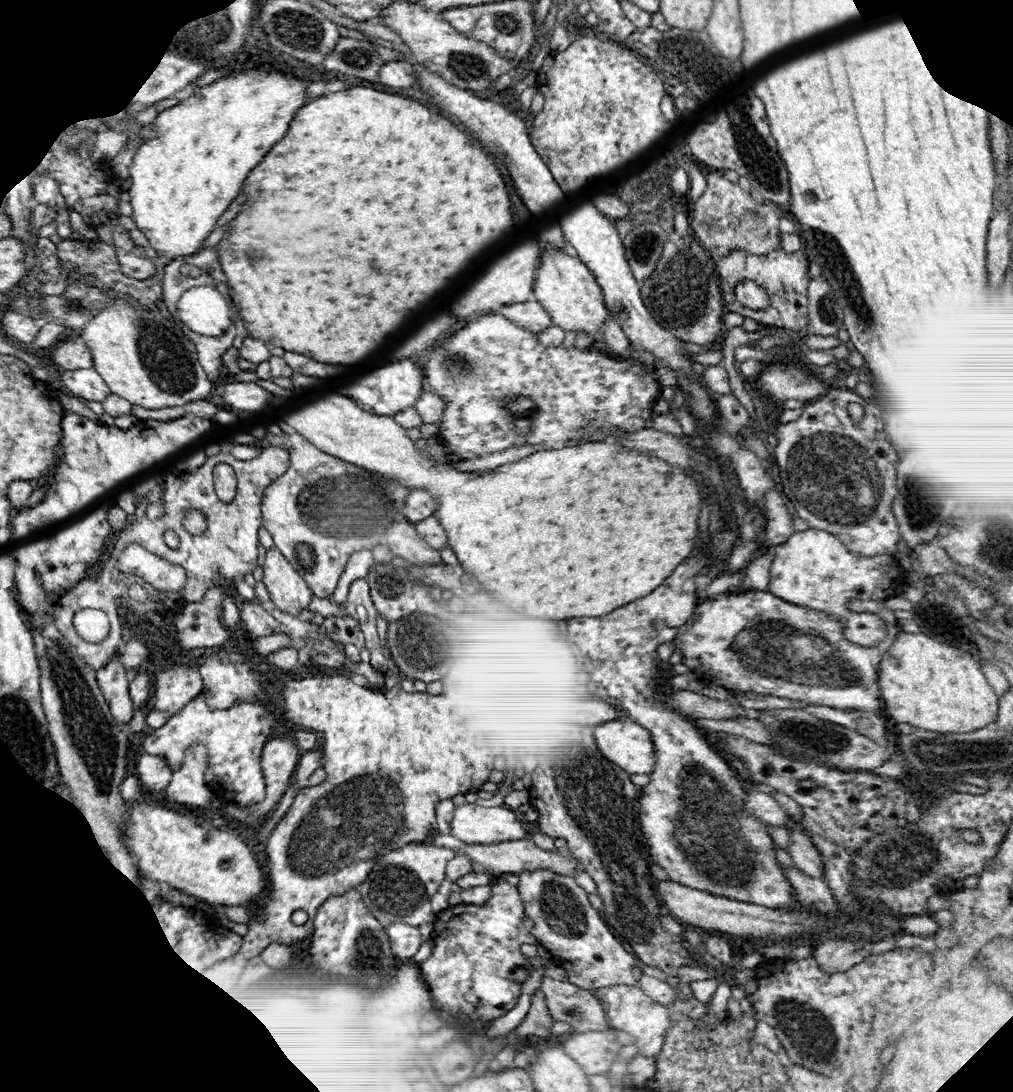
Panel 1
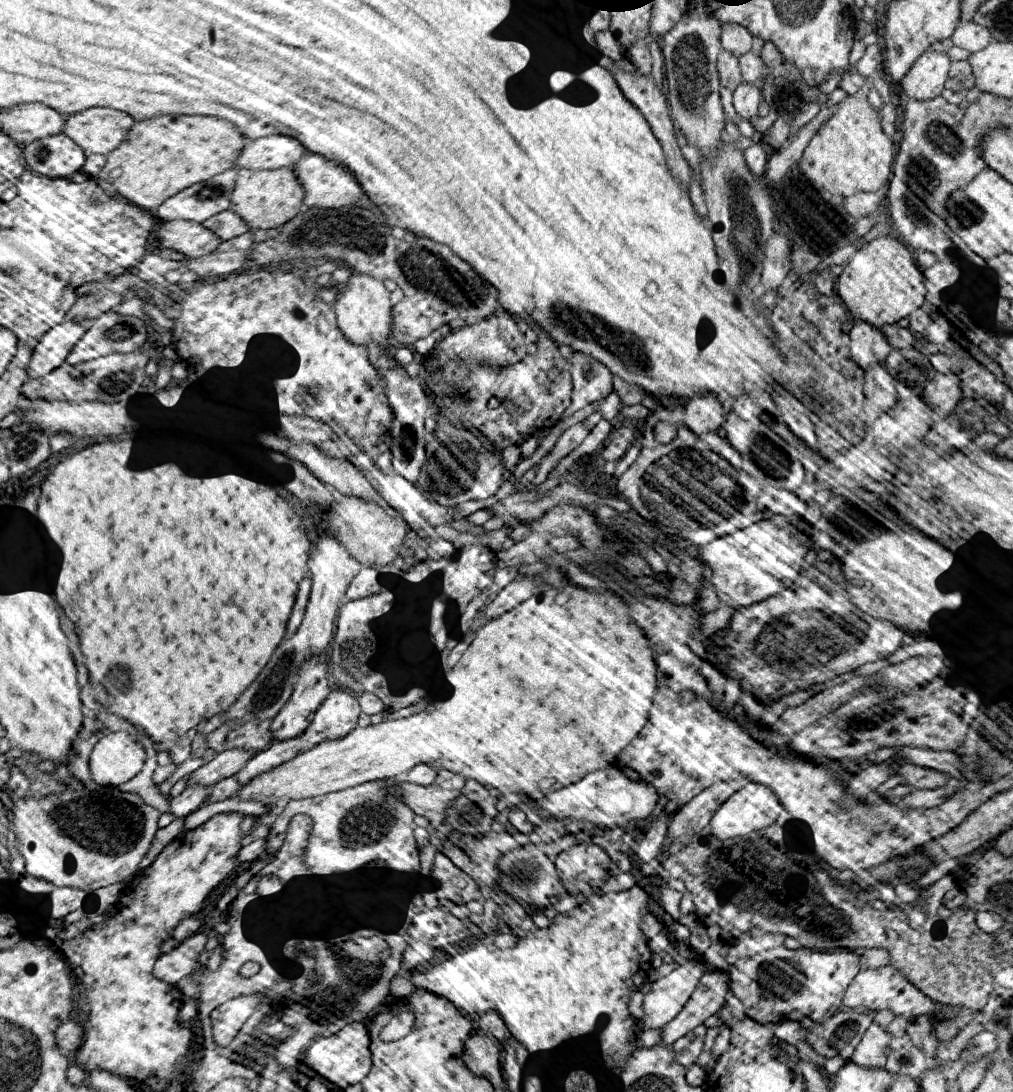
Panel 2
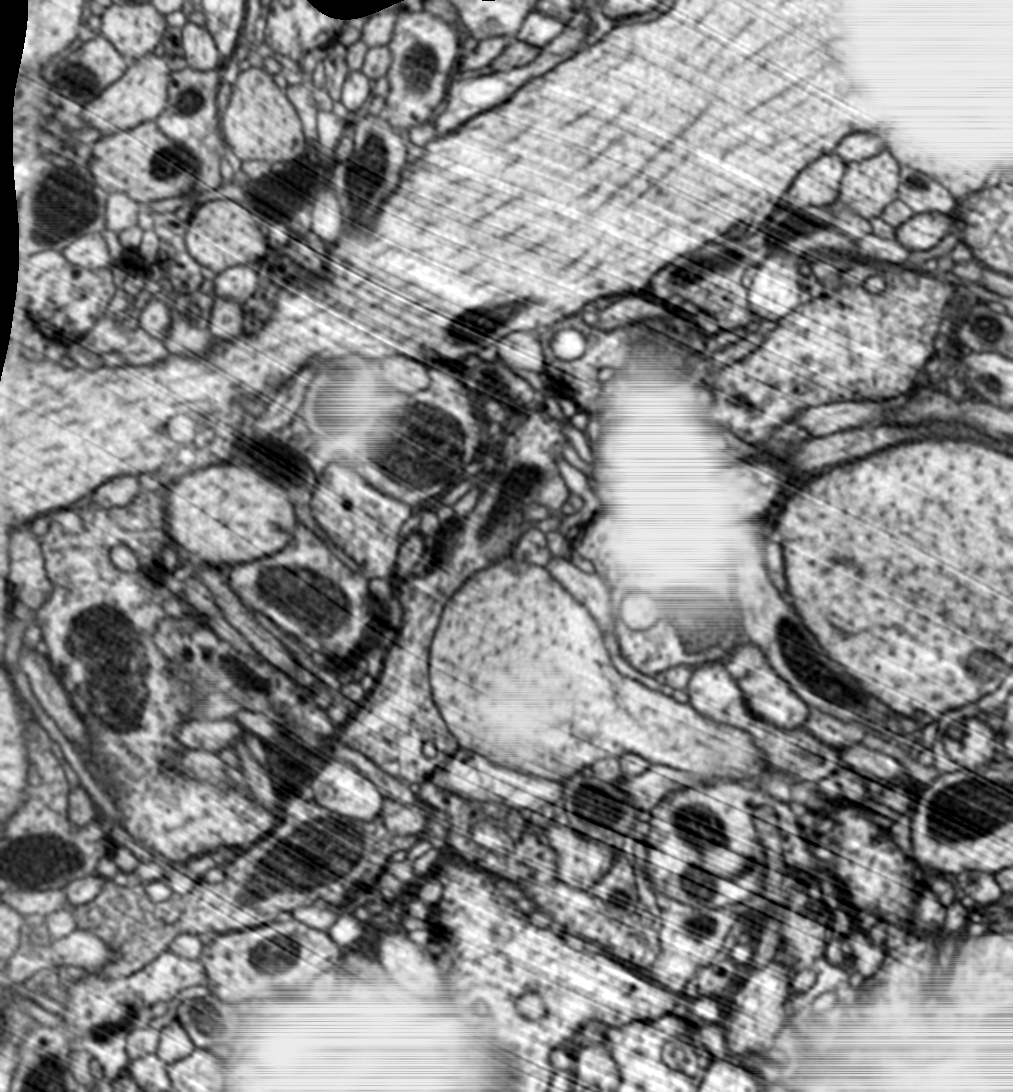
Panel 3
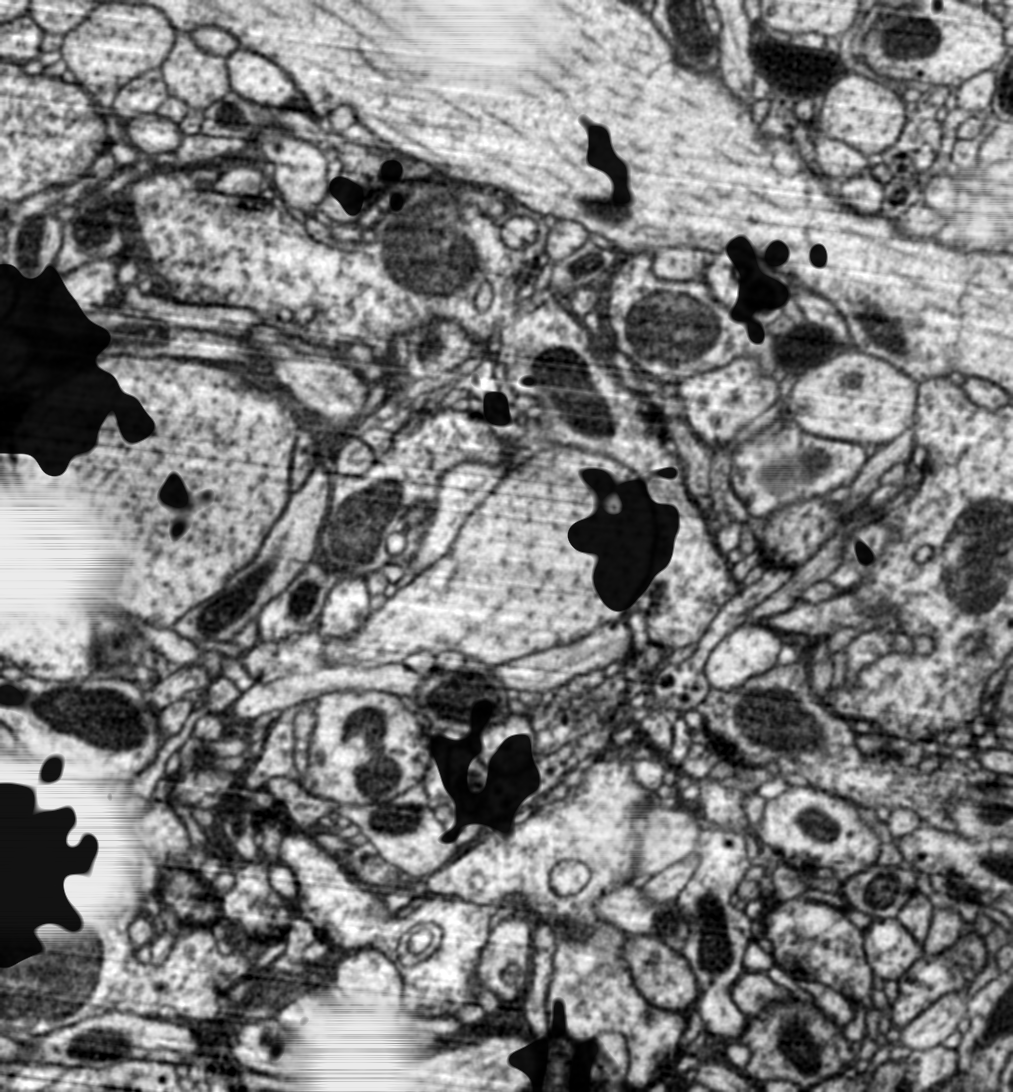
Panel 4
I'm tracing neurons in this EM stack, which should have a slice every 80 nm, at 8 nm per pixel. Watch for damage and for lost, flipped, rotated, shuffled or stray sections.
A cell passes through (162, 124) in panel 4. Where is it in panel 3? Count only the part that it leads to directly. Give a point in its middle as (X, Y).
(916, 234)

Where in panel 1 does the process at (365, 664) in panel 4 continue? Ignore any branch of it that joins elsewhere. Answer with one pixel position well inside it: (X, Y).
(582, 532)

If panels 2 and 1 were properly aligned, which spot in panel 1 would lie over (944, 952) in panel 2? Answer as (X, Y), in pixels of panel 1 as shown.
(703, 1033)

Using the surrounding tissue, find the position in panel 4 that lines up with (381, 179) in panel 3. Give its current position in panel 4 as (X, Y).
(678, 51)

